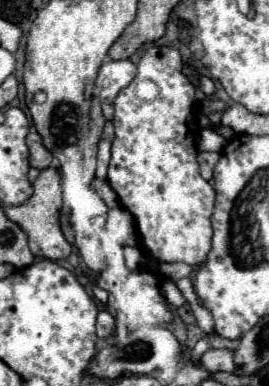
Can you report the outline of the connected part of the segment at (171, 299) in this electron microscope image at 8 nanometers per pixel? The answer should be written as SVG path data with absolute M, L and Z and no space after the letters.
M172 281L162 283L162 285L160 285L160 291L162 291L162 297L164 297L170 305L174 305L174 307L182 307L182 305L184 305L184 297L182 297L182 293L176 289L176 285L174 285Z

